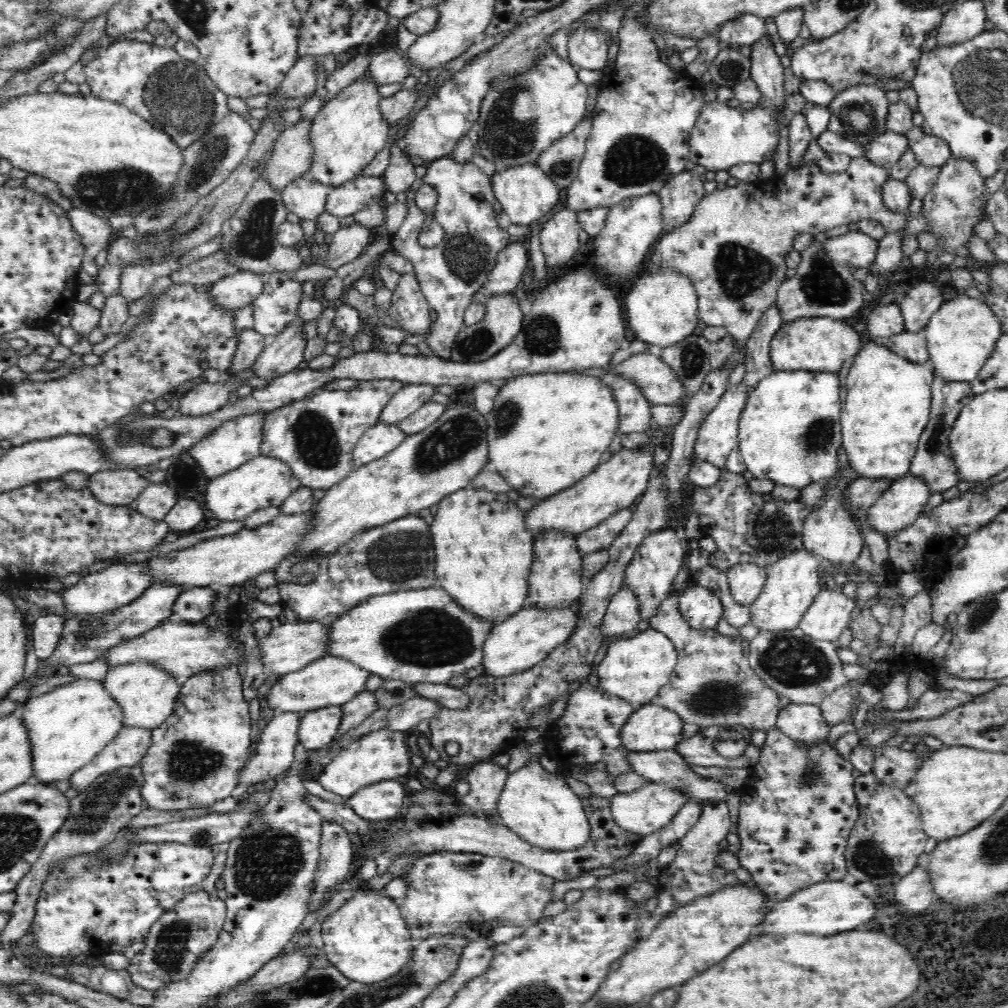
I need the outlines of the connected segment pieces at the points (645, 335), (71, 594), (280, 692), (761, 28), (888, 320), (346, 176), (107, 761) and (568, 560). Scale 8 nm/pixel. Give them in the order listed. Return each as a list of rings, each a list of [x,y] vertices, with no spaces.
[[[671,268],[642,271],[638,280],[632,282],[624,306],[630,328],[636,333],[636,338],[644,341],[648,347],[666,348],[680,343],[694,333],[700,322],[698,297],[692,281],[685,274]]]
[[[145,562],[112,564],[95,573],[89,573],[81,577],[76,584],[62,592],[62,598],[66,605],[66,618],[96,619],[105,613],[116,611],[124,604],[130,604],[136,600],[150,585],[151,576]]]
[[[326,655],[296,672],[289,672],[271,684],[266,694],[268,706],[276,712],[305,713],[317,708],[342,706],[364,691],[370,672],[358,668],[345,658]]]
[[[742,14],[734,20],[728,20],[719,29],[721,47],[752,46],[765,32],[765,18],[754,14]]]
[[[898,302],[877,305],[868,315],[868,334],[873,340],[890,338],[906,330]]]
[[[367,72],[350,86],[340,90],[311,120],[310,140],[313,155],[307,175],[320,184],[337,187],[348,180],[360,177],[364,168],[384,148],[388,139],[389,123],[382,118],[378,94],[380,84]]]
[[[123,726],[92,762],[73,772],[69,778],[72,790],[83,791],[106,772],[140,763],[148,752],[152,731],[153,729]]]
[[[542,532],[535,535],[534,562],[530,572],[529,602],[536,609],[566,609],[578,604],[582,595],[582,555],[579,553],[576,536],[567,532]]]

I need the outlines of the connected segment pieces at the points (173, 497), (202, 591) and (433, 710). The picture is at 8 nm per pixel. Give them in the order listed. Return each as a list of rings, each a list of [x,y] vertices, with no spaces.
[[[148,483],[137,496],[136,510],[154,520],[165,520],[168,511],[178,500],[176,489],[168,488],[172,484]]]
[[[194,586],[181,592],[172,608],[169,618],[176,623],[195,623],[206,620],[212,614],[213,604],[217,599],[217,590],[211,586]]]
[[[421,696],[410,698],[406,702],[389,709],[387,728],[394,732],[417,732],[417,726],[422,720],[430,720],[442,707],[442,704]]]

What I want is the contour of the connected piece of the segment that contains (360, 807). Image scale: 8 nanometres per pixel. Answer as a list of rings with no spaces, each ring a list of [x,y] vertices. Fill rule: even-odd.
[[[400,779],[380,780],[355,792],[348,804],[358,817],[366,821],[390,823],[404,811],[409,792]]]

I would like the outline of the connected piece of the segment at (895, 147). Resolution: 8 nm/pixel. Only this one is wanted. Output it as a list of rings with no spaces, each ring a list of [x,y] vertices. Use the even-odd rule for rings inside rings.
[[[887,131],[885,134],[869,141],[868,144],[863,146],[863,149],[865,150],[865,157],[870,162],[889,170],[900,160],[908,147],[910,146],[906,135]]]

